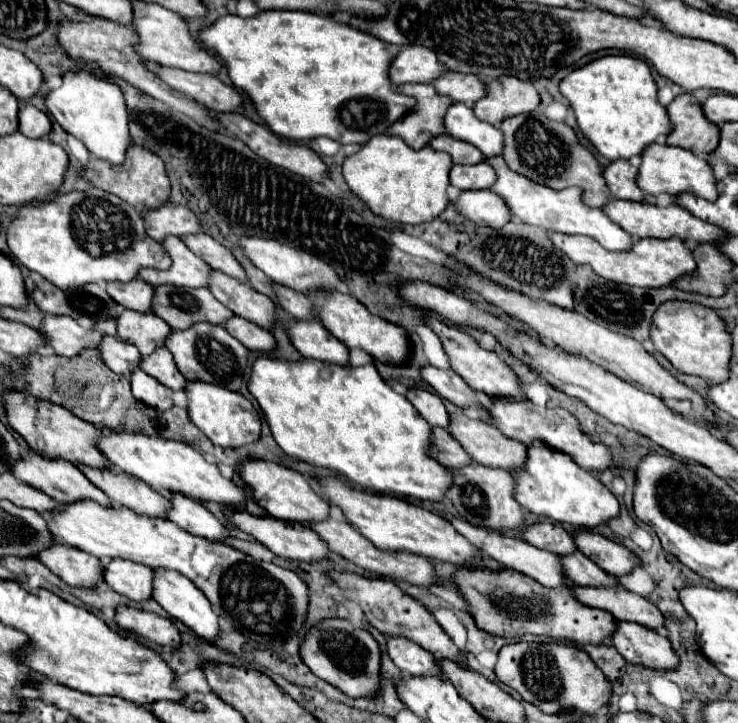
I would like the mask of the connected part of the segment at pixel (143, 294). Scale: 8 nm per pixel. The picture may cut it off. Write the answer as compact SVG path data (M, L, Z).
M133 279L129 283L107 283L105 289L125 309L139 313L151 311L151 297L155 297L155 287L143 283L143 279Z

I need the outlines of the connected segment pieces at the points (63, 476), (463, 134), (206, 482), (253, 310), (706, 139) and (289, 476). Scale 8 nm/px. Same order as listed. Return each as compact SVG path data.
M27 453L23 455L15 465L13 465L13 475L25 483L29 483L31 487L43 491L45 495L49 495L51 499L59 501L59 503L75 503L75 499L95 499L97 503L103 503L105 507L111 507L111 499L107 499L107 495L103 491L99 491L99 487L95 487L73 463L63 461L63 459L47 459L43 455L37 453Z
M453 103L445 113L445 129L455 139L473 143L483 155L499 155L503 149L503 133L473 115L463 103Z
M107 431L107 435L101 439L99 449L107 459L119 467L121 471L145 481L149 487L159 491L161 495L187 495L195 501L215 501L225 507L239 507L245 503L245 489L233 483L231 479L223 477L219 467L209 463L197 449L193 449L189 443L179 441L167 441L159 437L147 437L141 433L117 433Z
M213 271L209 289L235 315L239 315L263 329L271 329L275 325L277 305L267 295L255 291L253 287L243 285L237 279L233 279L221 271Z
M677 95L667 105L671 133L665 143L693 151L695 155L711 153L719 143L719 127L705 119L699 101L693 95Z
M245 461L241 465L241 477L243 481L253 487L253 497L257 499L257 503L275 519L281 521L289 521L289 523L315 523L315 521L323 521L329 517L329 503L317 495L311 485L307 483L307 479L287 467L281 467L277 463L271 461Z

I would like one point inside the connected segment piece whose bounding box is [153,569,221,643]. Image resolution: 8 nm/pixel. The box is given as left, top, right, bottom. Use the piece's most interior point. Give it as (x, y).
(179, 597)

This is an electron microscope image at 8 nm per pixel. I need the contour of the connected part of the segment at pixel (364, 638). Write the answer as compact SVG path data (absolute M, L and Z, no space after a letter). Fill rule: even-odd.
M325 619L317 623L301 643L303 663L323 681L331 683L345 695L367 697L379 691L381 683L381 649L373 635L363 629L355 629L345 619Z

